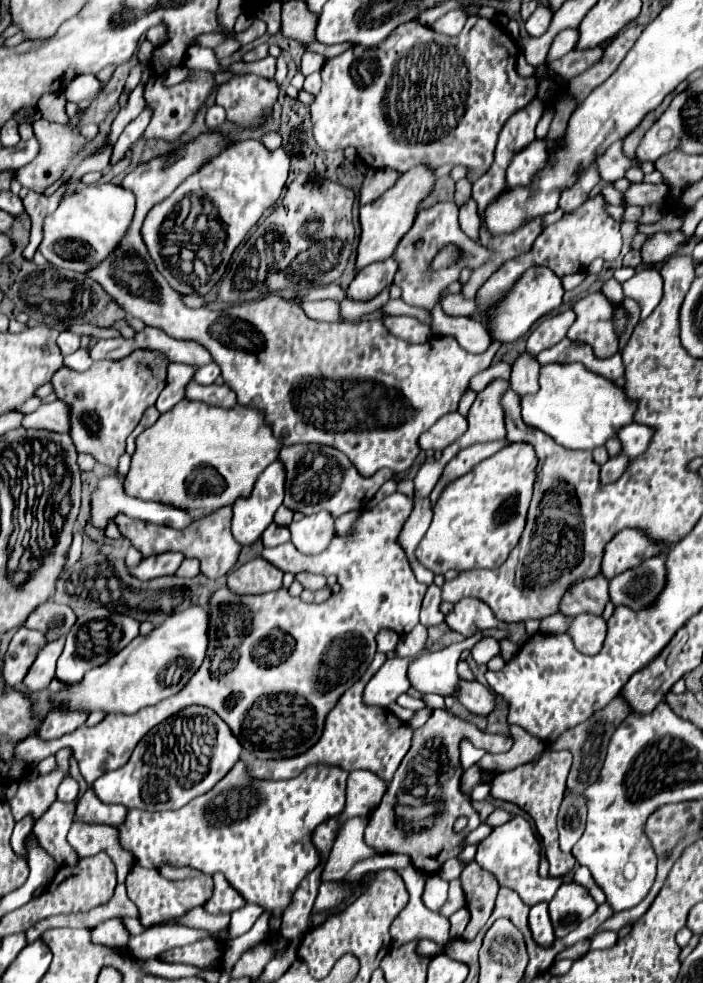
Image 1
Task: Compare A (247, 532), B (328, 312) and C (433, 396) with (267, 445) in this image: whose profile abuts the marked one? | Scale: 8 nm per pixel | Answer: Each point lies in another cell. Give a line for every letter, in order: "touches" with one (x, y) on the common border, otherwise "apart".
A: touches (255, 483)
B: apart
C: touches (265, 420)

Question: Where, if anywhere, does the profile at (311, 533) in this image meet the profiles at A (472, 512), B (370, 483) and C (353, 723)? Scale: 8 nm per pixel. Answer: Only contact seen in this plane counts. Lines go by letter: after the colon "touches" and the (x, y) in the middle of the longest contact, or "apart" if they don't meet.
A: apart
B: touches (321, 511)
C: apart

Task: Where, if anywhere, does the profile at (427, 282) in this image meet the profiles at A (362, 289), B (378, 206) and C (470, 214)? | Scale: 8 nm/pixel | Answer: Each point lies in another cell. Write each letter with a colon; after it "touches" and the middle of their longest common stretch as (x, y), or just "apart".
A: touches (397, 269)
B: touches (406, 232)
C: touches (462, 230)

